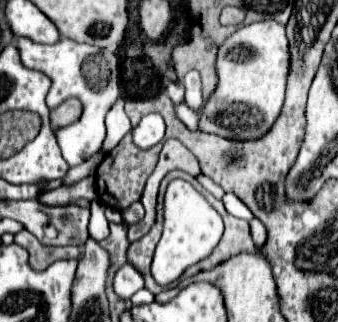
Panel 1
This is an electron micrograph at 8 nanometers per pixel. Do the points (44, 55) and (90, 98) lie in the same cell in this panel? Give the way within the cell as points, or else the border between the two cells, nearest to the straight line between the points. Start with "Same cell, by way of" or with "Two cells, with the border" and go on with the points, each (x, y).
Same cell, by way of (71, 71)

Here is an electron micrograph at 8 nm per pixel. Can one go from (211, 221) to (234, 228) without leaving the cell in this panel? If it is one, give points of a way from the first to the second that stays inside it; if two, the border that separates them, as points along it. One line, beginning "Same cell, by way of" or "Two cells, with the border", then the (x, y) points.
Two cells, with the border (197, 264), (206, 260), (214, 252), (224, 234), (223, 219), (209, 204), (205, 194)

